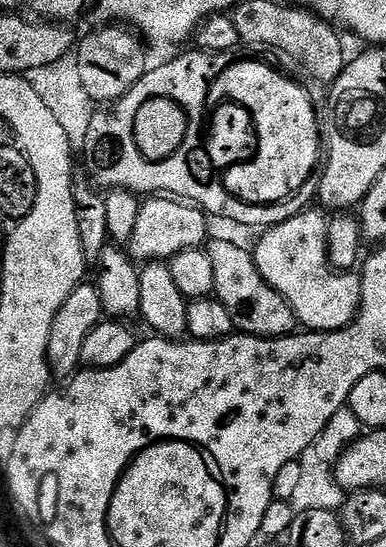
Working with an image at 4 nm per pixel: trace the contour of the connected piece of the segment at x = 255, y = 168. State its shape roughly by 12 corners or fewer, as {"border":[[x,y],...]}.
{"border":[[259,61],[232,62],[208,102],[249,110],[251,159],[222,176],[242,203],[302,190],[321,159],[308,93]]}

